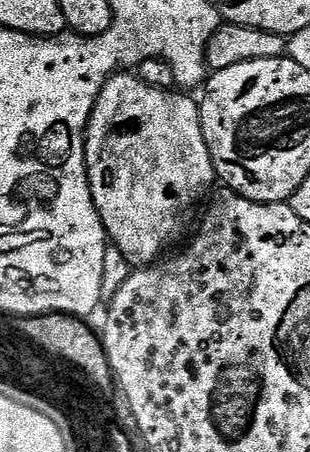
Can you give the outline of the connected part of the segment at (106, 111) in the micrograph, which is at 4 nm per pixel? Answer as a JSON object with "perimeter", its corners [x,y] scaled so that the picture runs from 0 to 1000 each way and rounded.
{"perimeter":[[[416,157],[368,162],[332,192],[274,283],[274,376],[348,531],[429,591],[477,591],[584,507],[584,469],[694,409],[687,354],[648,288],[632,221],[584,201],[503,197]]]}

